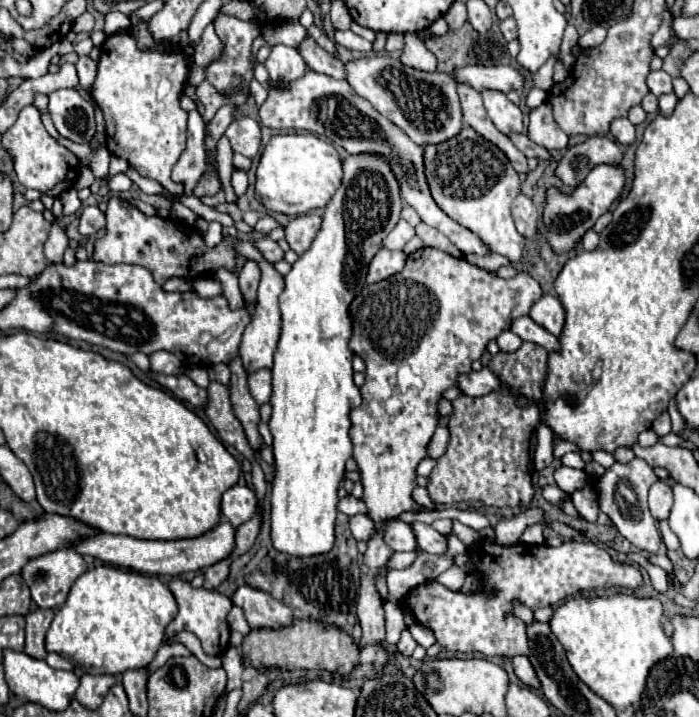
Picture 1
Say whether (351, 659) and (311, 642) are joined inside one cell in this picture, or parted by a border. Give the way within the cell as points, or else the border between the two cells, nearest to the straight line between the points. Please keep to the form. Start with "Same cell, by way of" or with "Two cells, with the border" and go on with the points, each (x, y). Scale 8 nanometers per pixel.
Same cell, by way of (331, 645)

